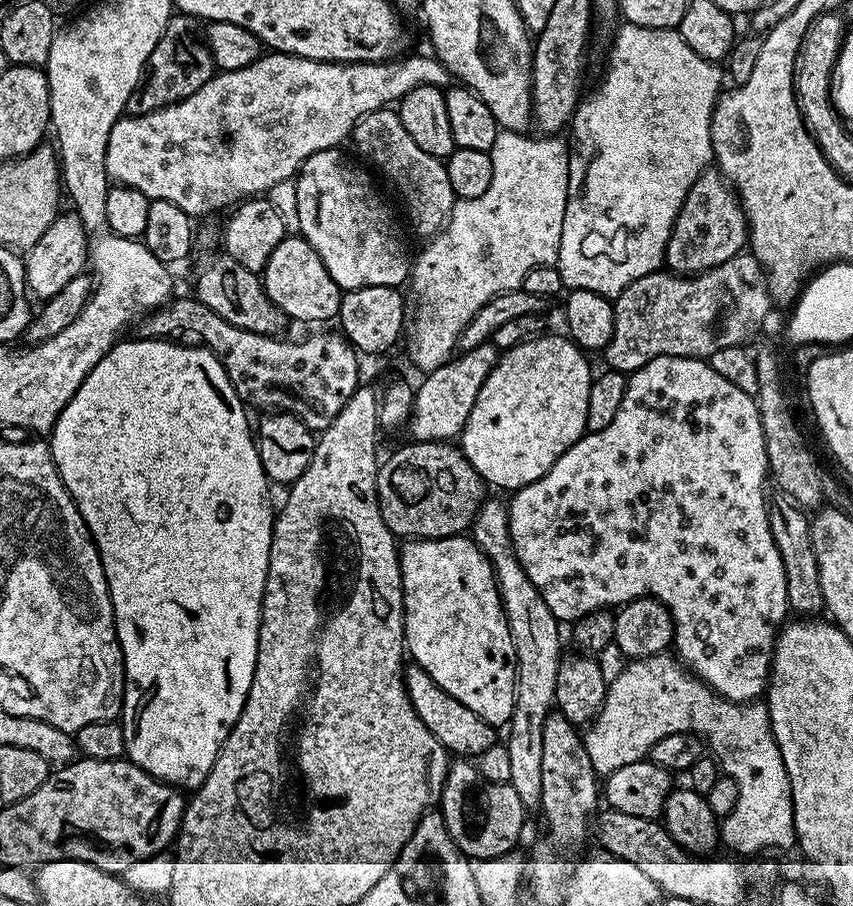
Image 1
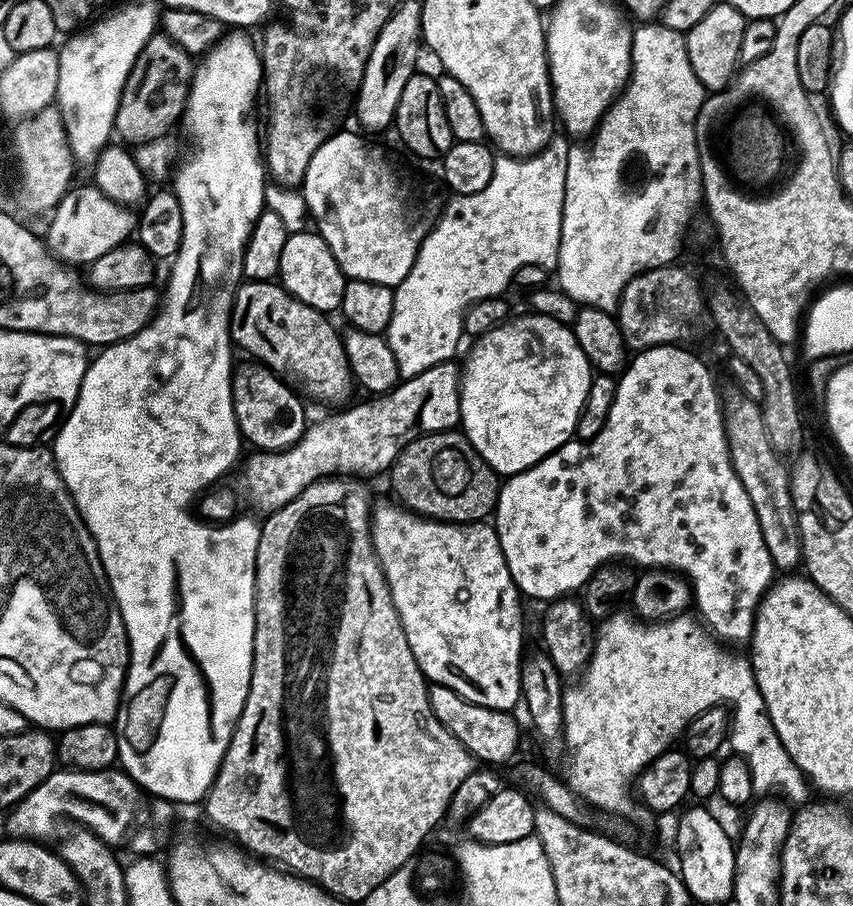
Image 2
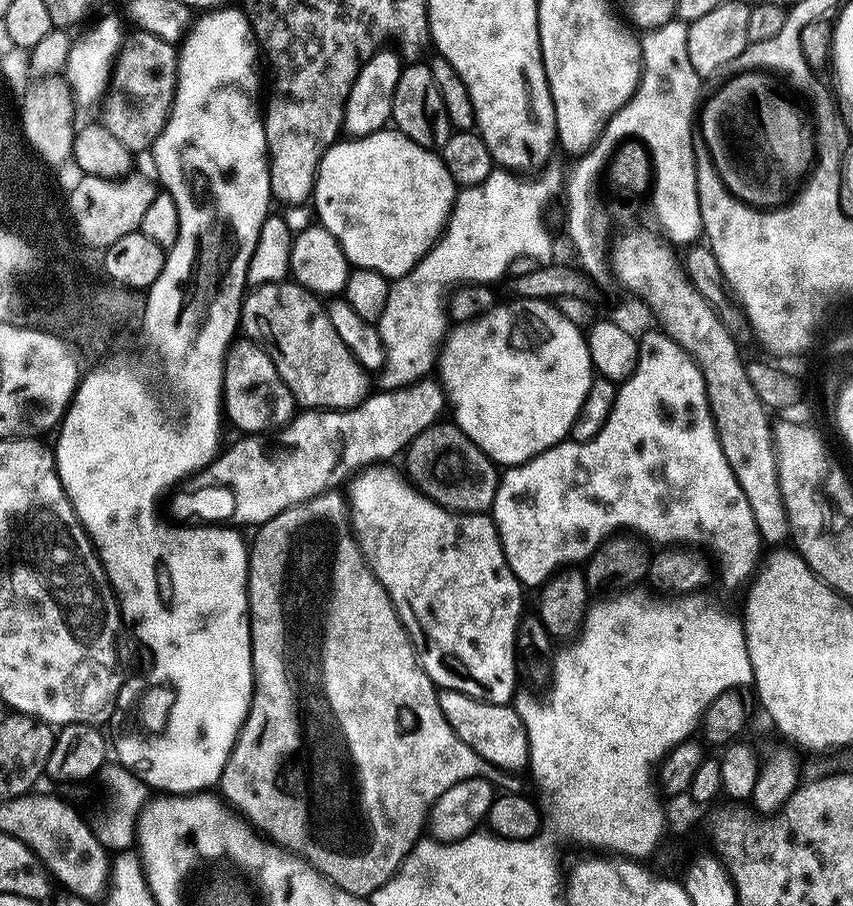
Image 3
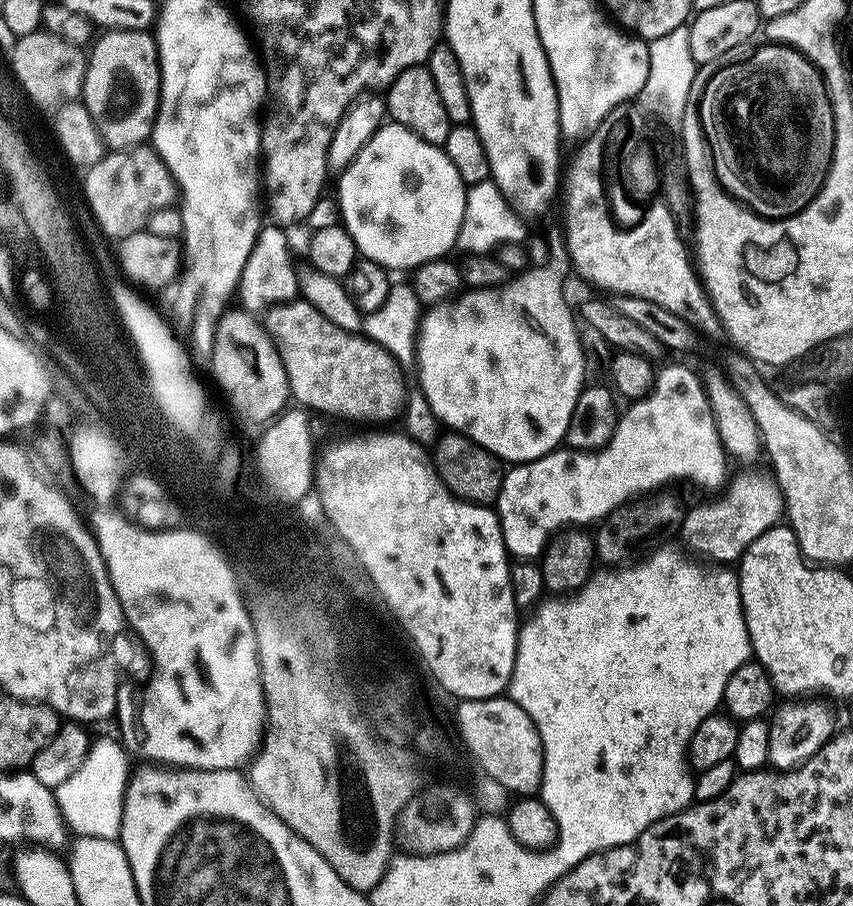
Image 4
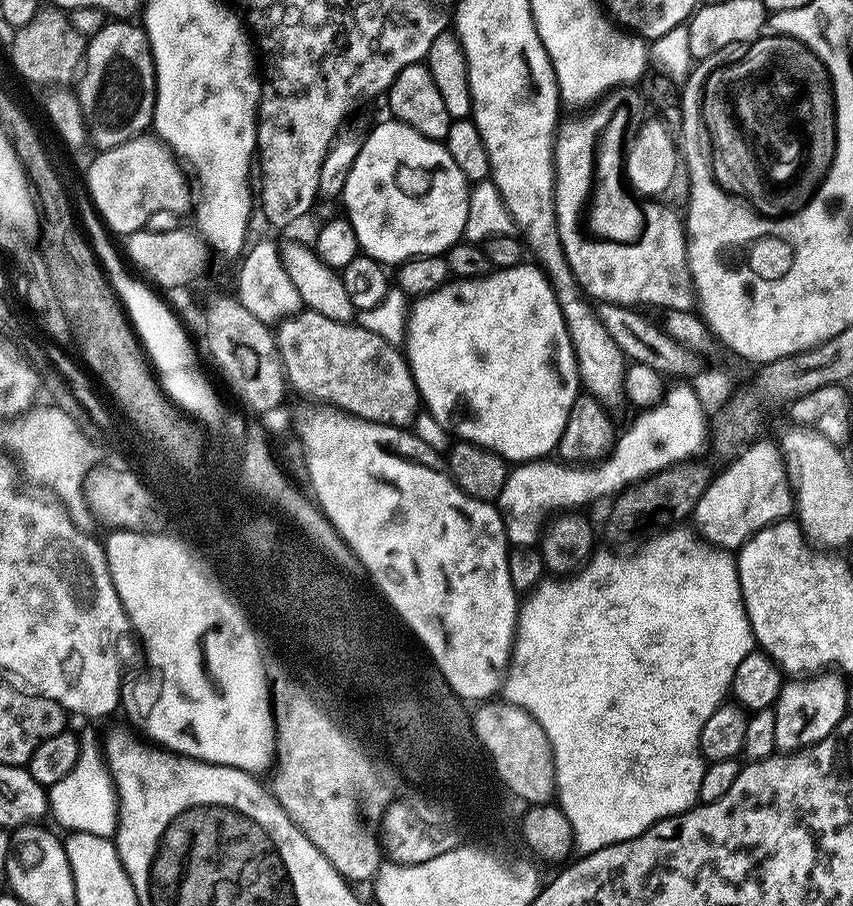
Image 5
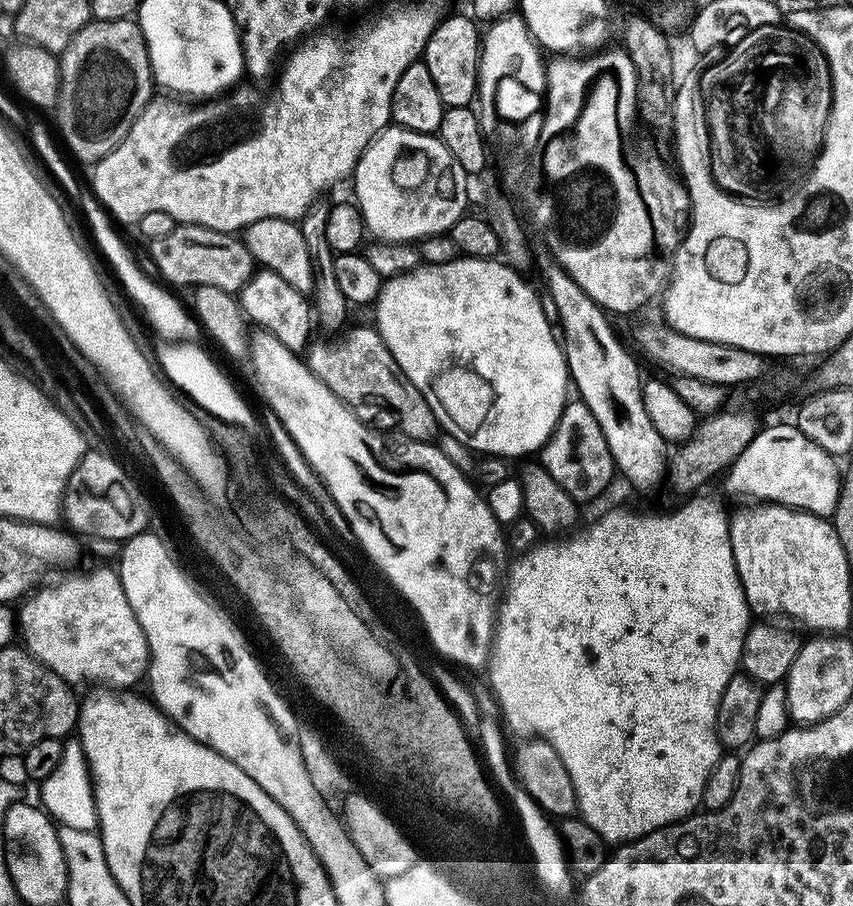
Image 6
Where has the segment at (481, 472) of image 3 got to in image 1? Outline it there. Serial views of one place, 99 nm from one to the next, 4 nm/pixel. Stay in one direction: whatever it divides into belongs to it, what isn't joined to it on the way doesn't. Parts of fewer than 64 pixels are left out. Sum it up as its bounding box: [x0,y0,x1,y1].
[376,442,486,540]

